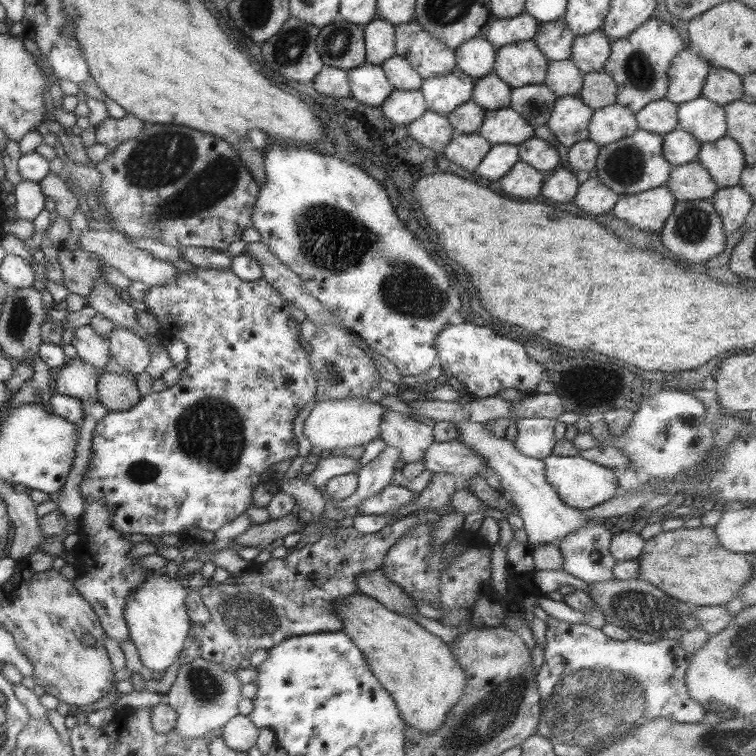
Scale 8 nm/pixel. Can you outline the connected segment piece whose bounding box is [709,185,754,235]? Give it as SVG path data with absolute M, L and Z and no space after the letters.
M739 185L719 188L709 199L721 219L726 235L735 232L744 222L754 203Z

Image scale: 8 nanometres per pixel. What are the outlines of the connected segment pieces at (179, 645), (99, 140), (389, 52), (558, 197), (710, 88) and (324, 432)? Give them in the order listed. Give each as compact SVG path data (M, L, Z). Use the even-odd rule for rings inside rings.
M153 571L147 575L127 596L123 619L129 632L129 640L137 649L143 666L156 676L165 671L187 645L190 620L185 614L183 600L187 590L179 581L170 580L165 573Z
M129 113L119 120L111 117L104 118L97 128L94 128L95 143L103 145L109 154L127 139L137 137L143 131L143 124L142 120Z
M375 17L363 26L364 59L380 65L394 55L394 25Z
M559 166L544 175L540 194L545 196L547 202L569 203L573 201L579 186L575 175Z
M712 68L705 77L701 97L718 105L725 105L741 99L744 90L741 86L742 78L723 68Z
M347 397L341 400L316 401L309 416L303 422L303 436L310 446L330 450L344 449L357 445L366 445L378 438L383 411L387 409L378 402L371 402L365 397Z

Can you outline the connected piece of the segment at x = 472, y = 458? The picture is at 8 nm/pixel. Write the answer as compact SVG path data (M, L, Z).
M458 440L448 442L433 441L429 446L426 446L422 454L422 463L424 468L431 473L447 473L454 475L456 478L470 479L475 475L487 475L487 468L482 462L482 458L475 456L470 448L467 448Z

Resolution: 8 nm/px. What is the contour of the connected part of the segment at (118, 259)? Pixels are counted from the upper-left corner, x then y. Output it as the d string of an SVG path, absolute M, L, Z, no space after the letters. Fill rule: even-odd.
M87 229L87 231L81 233L79 242L83 251L95 254L101 260L101 263L117 269L129 281L139 281L144 285L152 287L175 282L175 278L177 278L177 270L173 267L173 264L156 260L147 251L135 248L123 233L113 229L105 231Z

